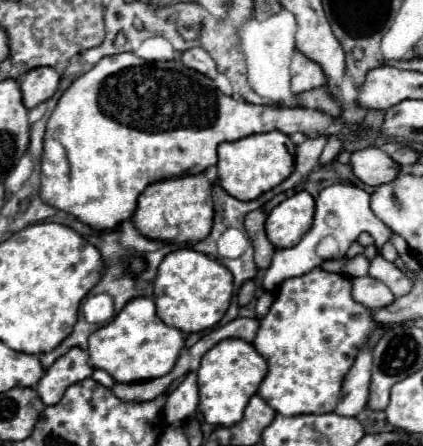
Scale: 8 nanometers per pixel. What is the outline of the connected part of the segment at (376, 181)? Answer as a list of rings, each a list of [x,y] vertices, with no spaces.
[[[377,146],[355,150],[351,154],[349,166],[353,174],[367,186],[379,186],[379,184],[391,182],[401,172],[401,166],[397,166],[397,162],[393,162],[387,156],[387,152],[383,152]]]

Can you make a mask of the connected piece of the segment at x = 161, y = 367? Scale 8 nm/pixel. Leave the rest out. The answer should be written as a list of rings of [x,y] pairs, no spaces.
[[[141,296],[129,300],[109,324],[101,326],[89,336],[89,364],[93,368],[105,370],[115,382],[143,382],[169,374],[183,346],[183,332],[163,324],[155,314],[155,302]]]

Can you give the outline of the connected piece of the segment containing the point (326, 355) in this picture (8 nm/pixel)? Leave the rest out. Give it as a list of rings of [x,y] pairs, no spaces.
[[[317,268],[309,274],[285,280],[277,288],[277,298],[269,314],[259,322],[259,330],[253,340],[257,352],[269,364],[269,372],[263,378],[257,394],[261,394],[261,398],[265,398],[265,402],[283,416],[333,412],[339,402],[343,376],[353,364],[357,348],[361,348],[365,338],[369,338],[369,330],[373,330],[375,326],[377,324],[373,322],[373,318],[369,318],[369,310],[353,302],[347,278]]]

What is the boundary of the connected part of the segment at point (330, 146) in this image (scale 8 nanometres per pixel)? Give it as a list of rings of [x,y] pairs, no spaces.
[[[329,138],[325,150],[323,150],[321,158],[319,158],[319,164],[321,164],[321,166],[327,166],[335,156],[337,156],[337,138]]]

